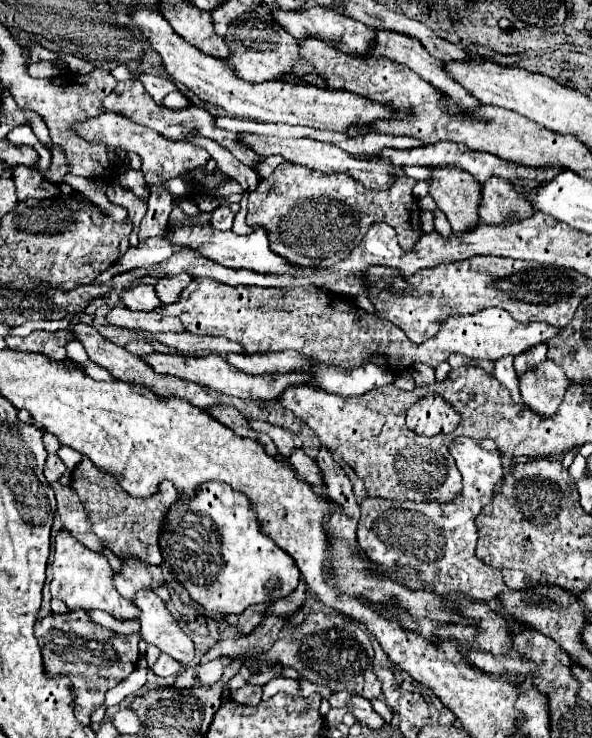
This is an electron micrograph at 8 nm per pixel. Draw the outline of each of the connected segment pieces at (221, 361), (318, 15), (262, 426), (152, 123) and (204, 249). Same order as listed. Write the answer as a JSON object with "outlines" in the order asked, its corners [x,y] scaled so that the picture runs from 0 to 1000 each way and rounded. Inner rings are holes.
{"outlines":[[[[258,477],[248,484],[242,484],[262,505],[289,505],[297,511],[306,511],[313,516],[326,516],[326,519],[336,519],[343,524],[356,524],[360,530],[370,530],[370,533],[383,533],[383,535],[394,535],[394,538],[424,538],[424,541],[465,541],[481,524],[488,522],[502,522],[502,519],[529,519],[522,511],[515,511],[512,505],[485,505],[485,508],[421,508],[414,503],[404,503],[397,500],[394,495],[387,495],[383,488],[370,481],[350,481],[343,484],[324,484],[318,481],[306,481],[301,477],[285,477],[282,480]],[[296,480],[302,480],[306,486],[294,484]]],[[[522,9],[522,12],[495,12],[495,15],[478,15],[478,12],[461,12],[458,15],[461,26],[485,42],[492,45],[495,50],[539,50],[546,56],[556,56],[559,61],[566,61],[563,56],[576,56],[583,53],[583,72],[600,72],[600,75],[610,75],[617,72],[630,53],[633,53],[633,42],[627,37],[620,37],[617,31],[610,28],[600,28],[586,20],[573,20],[573,18],[563,18],[559,12],[549,12],[549,9]]],[[[421,570],[421,573],[427,576],[431,584],[451,587],[451,589],[461,595],[461,600],[468,603],[468,611],[471,611],[471,617],[475,617],[478,622],[485,622],[498,608],[508,608],[508,606],[512,606],[512,598],[508,598],[498,587],[492,587],[492,584],[485,584],[485,581],[465,579],[465,576],[448,573],[448,570]]],[[[204,110],[204,112],[198,112],[198,118],[188,123],[188,129],[181,129],[181,131],[174,134],[174,145],[177,145],[181,150],[201,153],[201,156],[208,156],[208,159],[218,159],[221,164],[228,164],[228,167],[235,167],[235,169],[255,172],[255,175],[262,175],[265,180],[272,180],[275,186],[282,186],[282,188],[309,188],[309,180],[313,180],[313,178],[333,175],[343,186],[356,186],[356,188],[367,191],[370,196],[383,199],[404,218],[410,218],[410,221],[421,224],[421,226],[431,226],[431,221],[434,221],[434,215],[438,215],[434,207],[424,207],[424,202],[417,202],[407,191],[400,191],[397,180],[363,172],[360,156],[356,156],[353,150],[346,150],[343,145],[316,145],[316,148],[282,148],[282,145],[272,145],[272,142],[265,142],[262,134],[245,123],[245,118],[242,118],[238,110]]],[[[346,308],[346,310],[292,310],[282,313],[279,324],[285,324],[296,332],[313,332],[323,335],[329,340],[336,340],[340,346],[360,351],[370,359],[390,362],[390,364],[424,364],[434,367],[441,373],[478,373],[478,370],[502,370],[505,362],[488,356],[481,348],[471,348],[468,343],[461,343],[454,337],[454,324],[451,316],[444,310],[427,313],[424,318],[397,318],[394,313],[367,313],[360,308]]]]}

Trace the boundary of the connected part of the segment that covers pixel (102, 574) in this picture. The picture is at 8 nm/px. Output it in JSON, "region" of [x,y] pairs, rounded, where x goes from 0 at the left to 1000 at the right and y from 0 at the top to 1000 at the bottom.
{"region":[[[103,720],[96,725],[86,806],[103,812],[117,825],[174,825],[201,841],[231,839],[238,833],[238,828],[221,814],[201,809],[194,798],[194,779],[177,752],[150,747],[144,738],[130,736],[127,728],[120,728],[120,722],[113,720]]]}

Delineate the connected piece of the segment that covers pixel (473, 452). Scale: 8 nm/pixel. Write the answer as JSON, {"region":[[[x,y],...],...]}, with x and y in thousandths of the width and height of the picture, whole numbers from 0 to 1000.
{"region":[[[772,592],[758,600],[758,617],[769,622],[782,644],[779,668],[755,682],[745,679],[660,679],[640,673],[617,673],[610,682],[610,703],[603,714],[603,733],[610,744],[654,771],[694,766],[715,776],[715,798],[735,804],[782,801],[802,812],[840,809],[850,798],[843,774],[823,768],[802,752],[806,711],[802,701],[829,682],[833,657],[846,649],[846,619],[829,595]]]}

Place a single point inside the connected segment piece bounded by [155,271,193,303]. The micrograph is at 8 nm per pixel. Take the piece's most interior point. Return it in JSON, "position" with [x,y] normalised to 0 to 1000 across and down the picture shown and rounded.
{"position":[284,390]}

